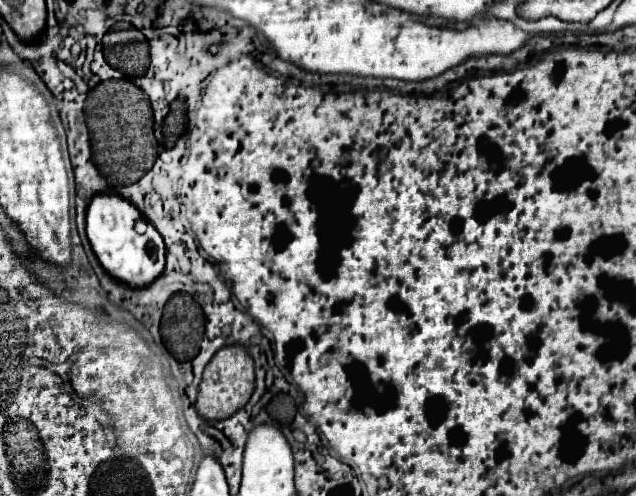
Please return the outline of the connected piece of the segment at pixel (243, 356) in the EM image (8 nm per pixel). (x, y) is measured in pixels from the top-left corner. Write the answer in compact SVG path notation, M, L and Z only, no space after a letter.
M232 343L218 349L202 373L202 383L198 387L196 411L204 419L224 419L234 411L242 409L254 391L254 359L244 345Z

